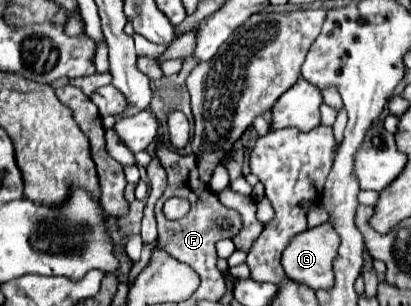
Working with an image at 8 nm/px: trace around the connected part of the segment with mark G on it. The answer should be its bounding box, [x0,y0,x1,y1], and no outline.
[281,222,339,290]

